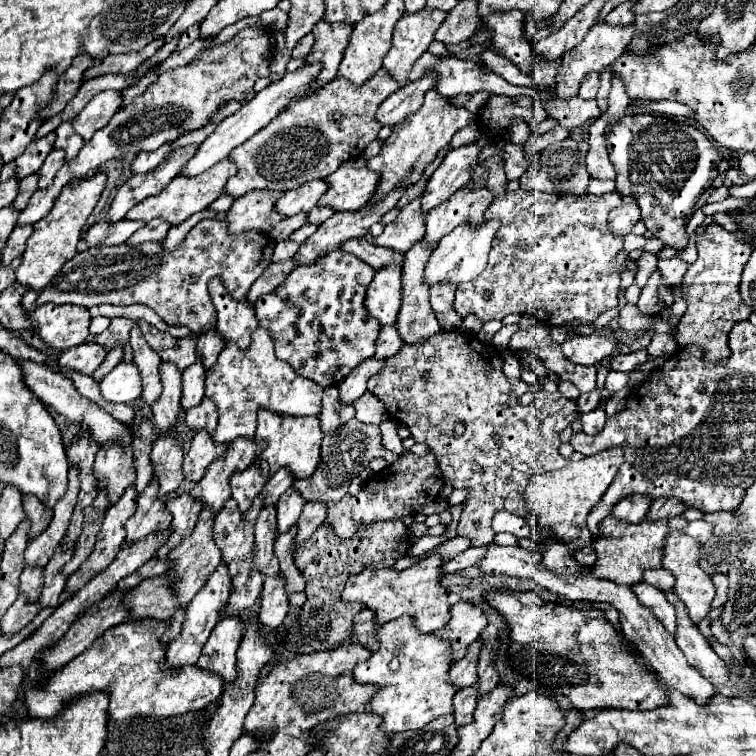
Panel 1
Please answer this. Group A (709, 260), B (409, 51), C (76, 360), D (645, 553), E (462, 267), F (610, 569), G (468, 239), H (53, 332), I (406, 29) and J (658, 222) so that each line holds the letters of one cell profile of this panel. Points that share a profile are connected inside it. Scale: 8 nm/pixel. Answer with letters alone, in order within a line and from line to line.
A
B I
C
D F
E G
H
J

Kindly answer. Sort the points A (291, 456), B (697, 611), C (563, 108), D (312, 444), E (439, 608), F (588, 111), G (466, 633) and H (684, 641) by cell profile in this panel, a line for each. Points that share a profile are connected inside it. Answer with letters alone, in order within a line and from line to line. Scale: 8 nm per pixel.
A D
B
C F
E
G
H

